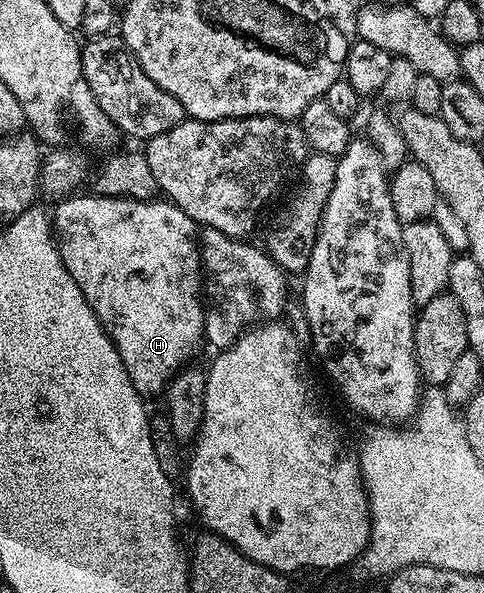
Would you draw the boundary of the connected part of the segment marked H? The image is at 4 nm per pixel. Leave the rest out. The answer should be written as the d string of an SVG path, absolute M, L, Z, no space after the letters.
M91 193L80 194L73 194L55 204L54 238L57 247L60 248L62 261L70 273L70 277L74 277L78 289L82 289L90 309L94 309L98 321L104 326L105 333L114 341L114 345L126 365L126 373L130 373L130 381L134 381L134 389L138 389L145 397L156 395L159 391L161 394L165 390L168 380L191 360L188 358L195 353L196 346L204 339L205 304L202 302L202 264L198 246L198 224L190 217L186 217L186 213L182 213L182 209L178 209L173 203L167 201L156 203L157 201L152 199L123 199L122 197L106 197Z

